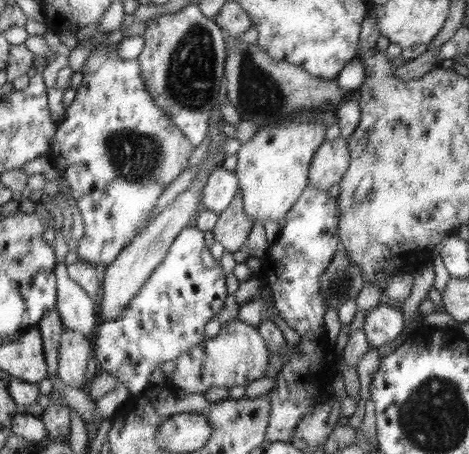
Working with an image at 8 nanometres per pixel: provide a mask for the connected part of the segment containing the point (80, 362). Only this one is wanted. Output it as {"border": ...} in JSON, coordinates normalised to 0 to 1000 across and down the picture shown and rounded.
{"border":[[[145,729],[128,740],[126,800],[122,806],[124,833],[132,846],[147,855],[173,855],[183,846],[183,815],[188,815],[188,789],[196,784],[196,758],[192,742],[179,742],[171,731]]]}

